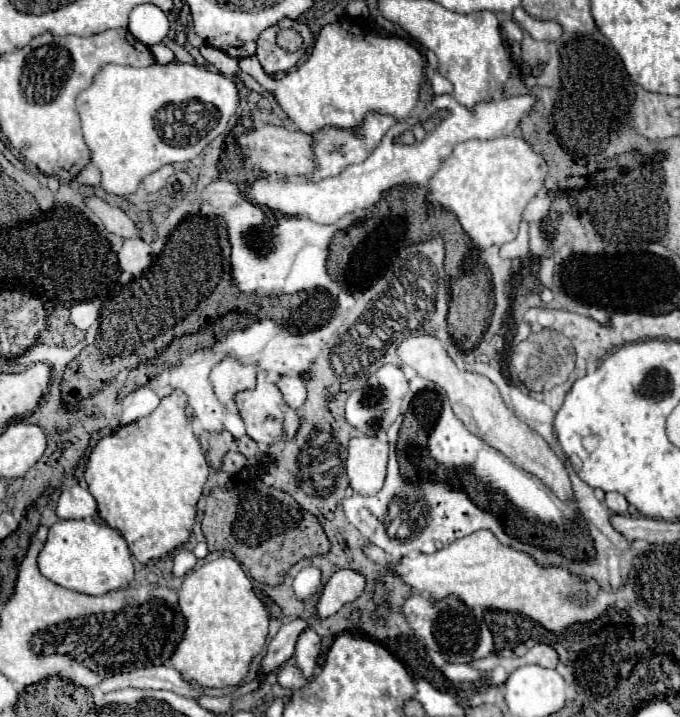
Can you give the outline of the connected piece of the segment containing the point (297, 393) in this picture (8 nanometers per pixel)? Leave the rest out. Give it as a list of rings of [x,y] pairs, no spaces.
[[[284,376],[284,378],[276,380],[276,388],[282,392],[286,404],[290,404],[292,408],[300,408],[306,400],[306,386],[304,386],[302,378]]]

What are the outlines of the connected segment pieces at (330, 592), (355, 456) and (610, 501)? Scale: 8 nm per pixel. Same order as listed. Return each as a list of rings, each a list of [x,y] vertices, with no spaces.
[[[340,568],[324,584],[316,602],[316,616],[318,618],[334,616],[344,604],[354,602],[358,596],[362,596],[364,588],[366,576],[362,576],[362,572],[354,572],[352,568]]]
[[[356,436],[348,444],[346,474],[354,492],[374,496],[380,492],[386,478],[388,442],[376,436]]]
[[[608,492],[606,498],[604,498],[604,502],[606,502],[606,506],[608,506],[614,514],[624,514],[624,512],[628,510],[626,498],[624,498],[622,494],[618,494],[618,492]]]

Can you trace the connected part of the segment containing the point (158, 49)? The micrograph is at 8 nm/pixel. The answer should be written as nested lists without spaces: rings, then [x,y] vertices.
[[[154,44],[154,46],[150,46],[150,52],[154,54],[154,58],[156,58],[156,62],[160,62],[160,64],[166,64],[166,62],[172,62],[174,60],[174,54],[172,54],[172,50],[166,46],[166,44]]]

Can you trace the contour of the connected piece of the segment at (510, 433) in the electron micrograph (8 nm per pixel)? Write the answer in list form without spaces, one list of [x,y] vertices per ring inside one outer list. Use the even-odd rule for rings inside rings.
[[[426,332],[426,334],[410,334],[398,344],[398,356],[404,364],[412,366],[422,378],[428,378],[436,384],[440,384],[450,398],[454,414],[466,424],[466,428],[480,436],[484,442],[488,442],[492,448],[500,450],[506,458],[510,458],[514,464],[524,468],[526,472],[538,476],[546,486],[554,490],[554,494],[560,500],[568,500],[572,496],[570,490],[570,478],[564,468],[564,460],[560,460],[550,446],[536,434],[532,432],[524,422],[520,422],[514,412],[504,404],[500,390],[482,374],[474,374],[468,370],[458,370],[450,354],[444,350],[442,342]]]

